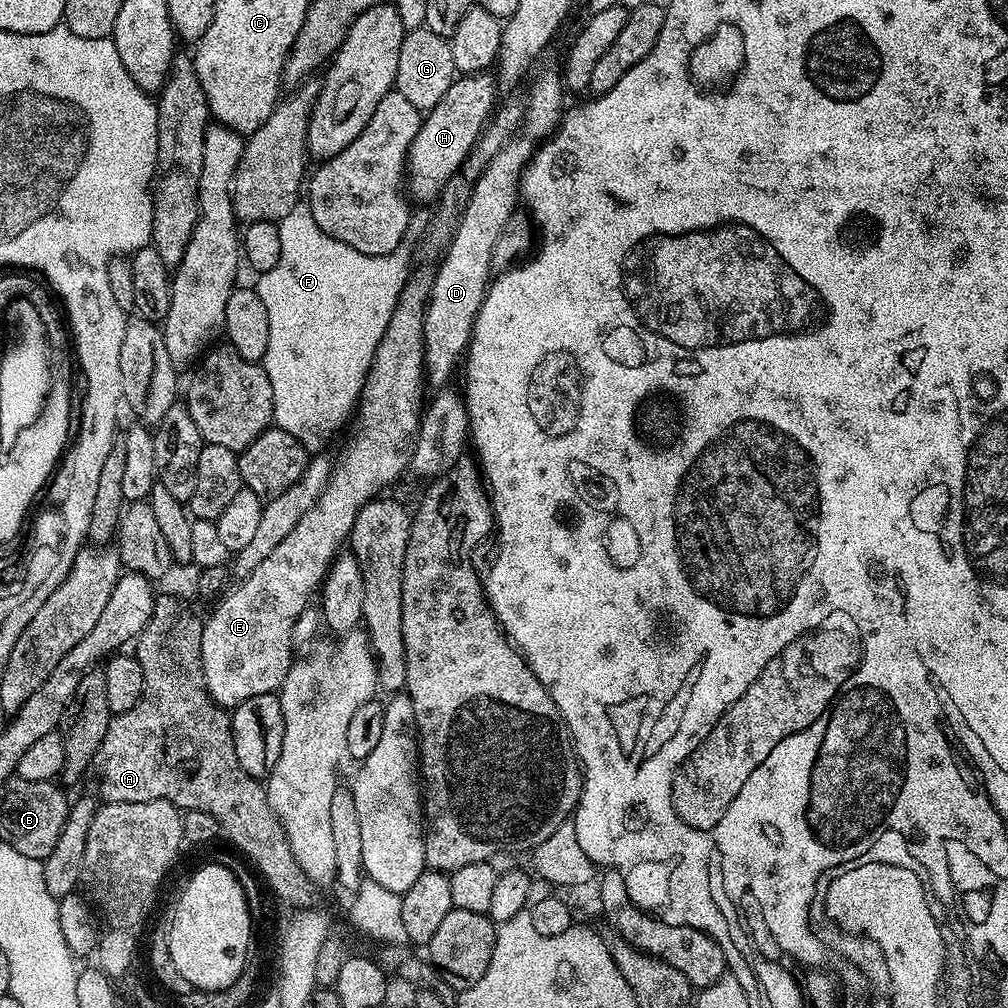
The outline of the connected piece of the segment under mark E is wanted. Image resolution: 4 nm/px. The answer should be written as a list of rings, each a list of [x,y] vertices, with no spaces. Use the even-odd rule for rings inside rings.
[[[416,278],[409,279],[403,290],[400,292],[398,302],[394,306],[394,310],[390,314],[390,322],[386,322],[386,334],[382,334],[382,342],[378,342],[378,350],[372,359],[372,365],[368,371],[368,380],[364,384],[364,391],[360,393],[358,401],[358,412],[364,415],[364,425],[360,428],[360,433],[349,442],[344,448],[344,453],[340,456],[340,461],[335,461],[332,477],[326,486],[326,490],[322,490],[322,498],[318,498],[318,502],[310,510],[306,510],[306,514],[302,514],[302,522],[298,522],[298,526],[294,526],[294,530],[290,530],[290,534],[286,534],[286,538],[282,542],[278,542],[278,546],[274,546],[274,551],[270,554],[270,558],[266,558],[254,569],[250,575],[243,577],[239,581],[240,585],[217,606],[212,612],[212,617],[203,621],[204,629],[202,630],[202,644],[200,654],[200,664],[204,667],[204,685],[208,687],[208,692],[213,700],[225,710],[231,710],[236,705],[246,702],[246,698],[254,698],[258,694],[266,694],[267,692],[275,693],[280,687],[280,683],[286,678],[288,667],[294,662],[294,645],[292,643],[292,635],[294,634],[294,622],[298,622],[298,618],[313,603],[312,595],[321,591],[324,578],[328,569],[332,567],[332,561],[336,559],[341,551],[340,543],[347,541],[352,535],[352,527],[354,526],[354,518],[360,512],[360,507],[368,503],[369,500],[375,500],[381,495],[383,488],[388,488],[400,475],[408,472],[408,464],[412,460],[412,455],[416,449],[416,431],[420,429],[420,417],[426,407],[426,396],[424,398],[424,388],[426,377],[424,374],[424,315],[428,309],[428,298],[430,288],[427,283],[424,284]]]

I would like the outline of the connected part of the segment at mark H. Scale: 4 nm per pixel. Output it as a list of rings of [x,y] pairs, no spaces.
[[[491,71],[457,75],[456,81],[442,94],[438,106],[427,109],[420,129],[408,151],[408,192],[413,201],[428,204],[437,199],[448,181],[463,169],[464,160],[484,131],[498,99],[498,81]]]

